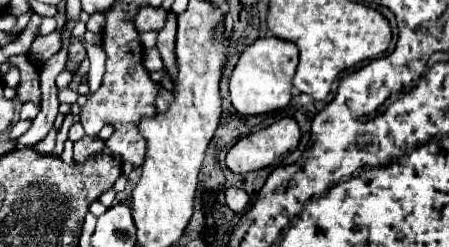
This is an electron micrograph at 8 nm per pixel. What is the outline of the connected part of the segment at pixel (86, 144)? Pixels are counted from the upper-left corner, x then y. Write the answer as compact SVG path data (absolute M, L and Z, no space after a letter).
M84 135L80 141L74 143L74 161L86 161L90 155L96 155L100 151L104 151L104 141L100 141L98 137Z

